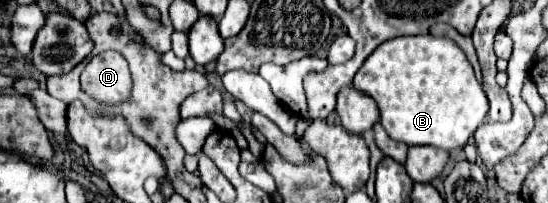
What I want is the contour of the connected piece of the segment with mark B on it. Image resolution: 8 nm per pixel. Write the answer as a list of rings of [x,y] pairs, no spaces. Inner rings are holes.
[[[431,34],[393,38],[375,48],[375,52],[359,68],[353,84],[377,102],[381,124],[389,136],[405,142],[407,146],[435,146],[447,152],[463,148],[487,116],[487,96],[473,74],[473,66],[467,62],[461,48],[449,38],[435,38]]]

